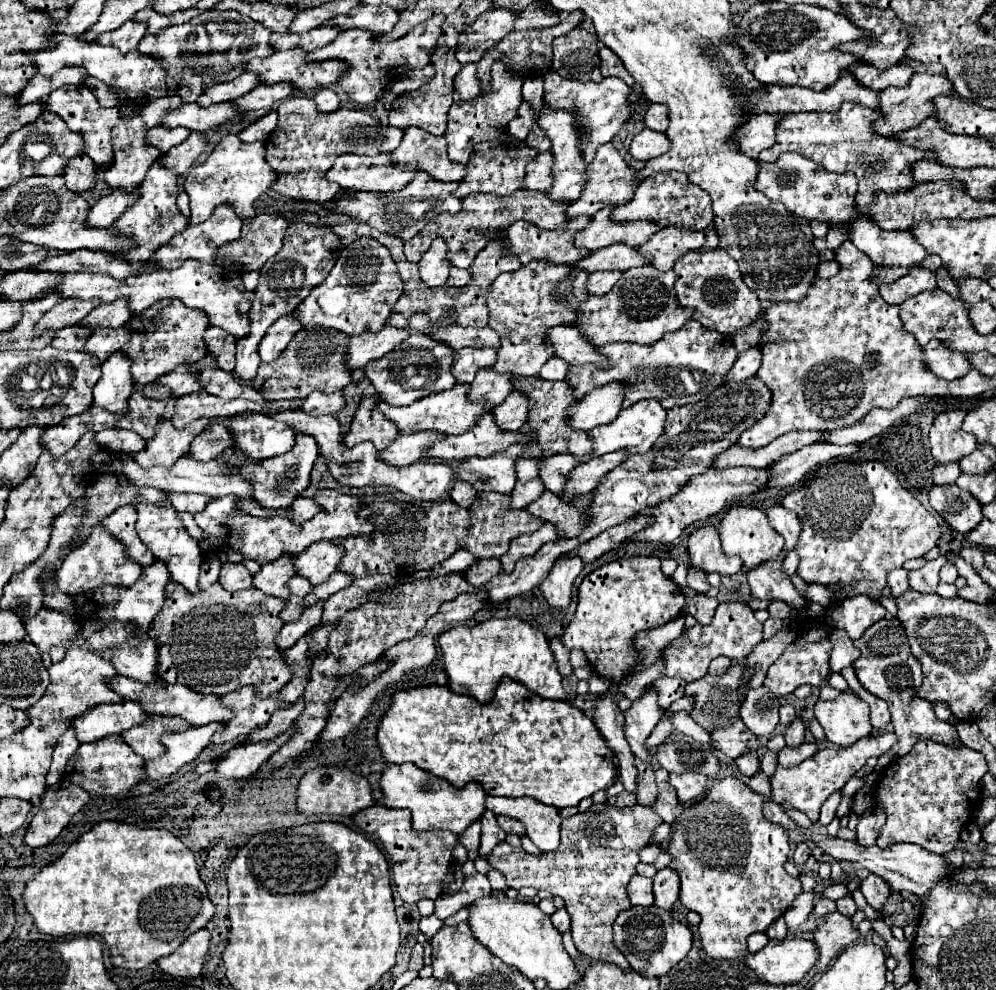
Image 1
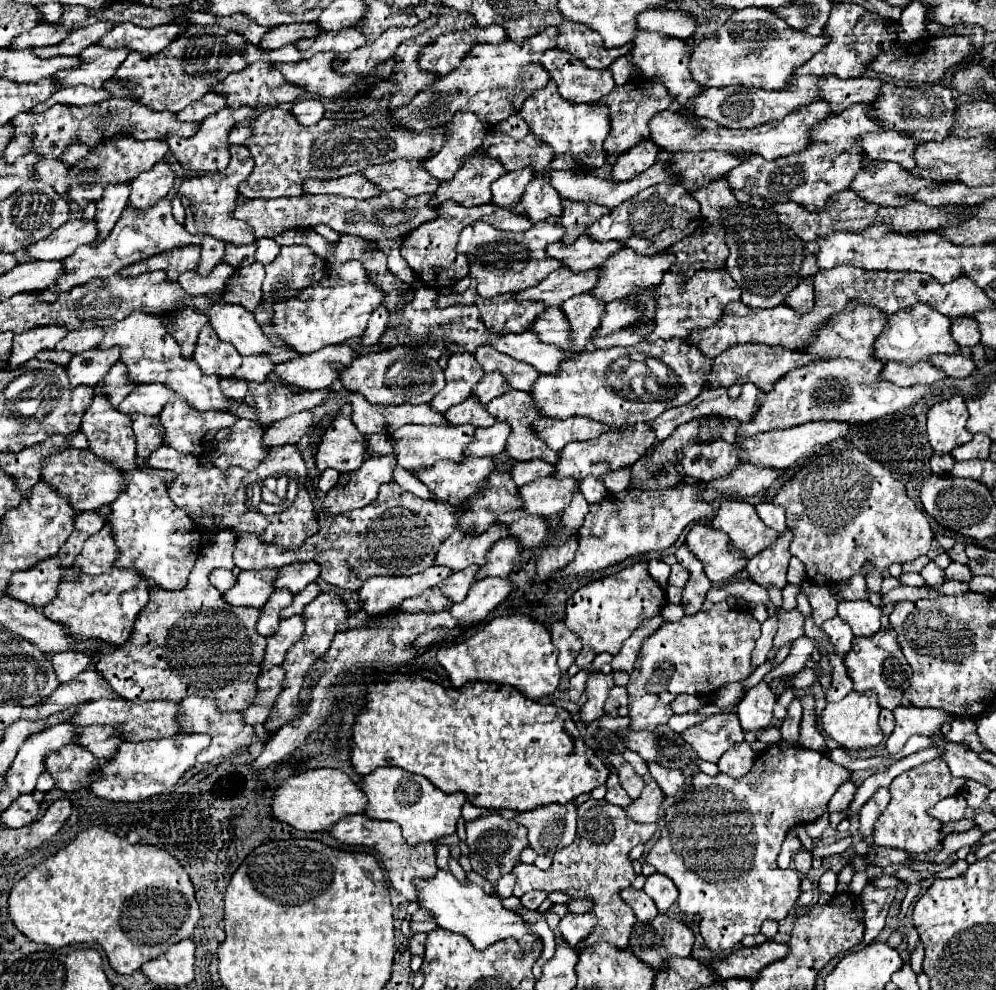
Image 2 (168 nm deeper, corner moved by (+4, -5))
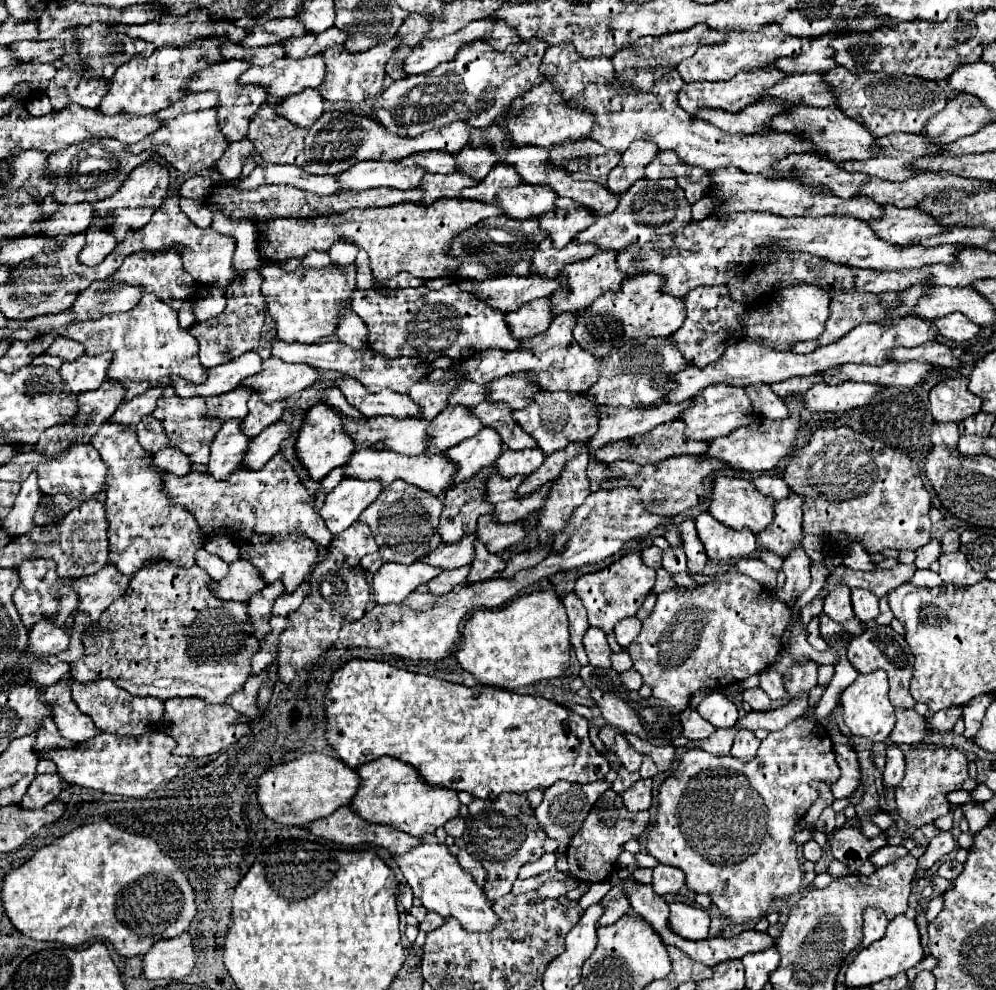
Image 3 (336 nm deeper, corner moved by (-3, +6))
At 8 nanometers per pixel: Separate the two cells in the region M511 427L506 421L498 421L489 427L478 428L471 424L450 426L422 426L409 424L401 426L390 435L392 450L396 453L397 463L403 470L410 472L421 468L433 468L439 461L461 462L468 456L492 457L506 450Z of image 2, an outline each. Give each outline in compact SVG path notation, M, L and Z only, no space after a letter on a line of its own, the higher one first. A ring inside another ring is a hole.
M507 420L495 422L489 427L477 428L472 444L468 446L468 456L495 458L506 450L510 431Z
M409 424L401 426L390 435L392 450L396 453L397 463L403 470L410 472L421 468L433 468L439 461L461 462L468 458L467 450L476 436L477 426L471 424L450 426L422 426Z

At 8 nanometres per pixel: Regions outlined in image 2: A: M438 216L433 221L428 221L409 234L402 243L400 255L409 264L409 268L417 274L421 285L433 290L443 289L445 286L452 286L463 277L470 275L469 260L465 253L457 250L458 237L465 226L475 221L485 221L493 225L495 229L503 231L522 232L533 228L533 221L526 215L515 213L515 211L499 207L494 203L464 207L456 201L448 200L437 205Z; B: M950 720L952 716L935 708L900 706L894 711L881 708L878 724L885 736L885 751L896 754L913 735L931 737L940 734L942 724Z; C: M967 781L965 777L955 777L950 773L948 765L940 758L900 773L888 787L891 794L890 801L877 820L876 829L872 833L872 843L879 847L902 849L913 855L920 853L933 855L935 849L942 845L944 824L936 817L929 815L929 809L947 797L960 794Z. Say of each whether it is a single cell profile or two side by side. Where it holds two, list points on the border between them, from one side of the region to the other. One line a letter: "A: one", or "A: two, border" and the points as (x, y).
A: one
B: two, border (892, 711), (894, 726), (892, 731), (885, 737)
C: one

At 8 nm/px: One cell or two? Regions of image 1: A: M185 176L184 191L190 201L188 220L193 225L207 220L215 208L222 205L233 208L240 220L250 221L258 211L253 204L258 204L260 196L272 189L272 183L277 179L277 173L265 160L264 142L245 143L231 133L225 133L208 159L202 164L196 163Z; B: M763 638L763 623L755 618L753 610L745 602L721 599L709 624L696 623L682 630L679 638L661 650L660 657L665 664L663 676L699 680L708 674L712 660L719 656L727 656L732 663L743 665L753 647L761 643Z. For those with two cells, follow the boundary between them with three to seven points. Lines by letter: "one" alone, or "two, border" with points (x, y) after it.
A: one
B: one

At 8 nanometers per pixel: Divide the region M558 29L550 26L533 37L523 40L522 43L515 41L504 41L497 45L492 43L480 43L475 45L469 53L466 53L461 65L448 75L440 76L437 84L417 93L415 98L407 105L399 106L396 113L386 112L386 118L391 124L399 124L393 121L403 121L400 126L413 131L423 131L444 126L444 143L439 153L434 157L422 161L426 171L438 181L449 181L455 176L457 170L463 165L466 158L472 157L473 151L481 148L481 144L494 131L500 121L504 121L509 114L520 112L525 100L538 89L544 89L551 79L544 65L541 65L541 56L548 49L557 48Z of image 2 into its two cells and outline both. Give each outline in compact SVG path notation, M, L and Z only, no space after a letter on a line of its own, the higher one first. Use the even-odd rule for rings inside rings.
M550 26L533 37L524 39L522 43L508 40L497 45L483 42L475 45L469 53L466 53L464 61L461 61L461 65L457 69L448 75L440 76L436 85L417 93L407 105L399 106L396 113L386 112L386 118L391 124L399 124L393 121L401 119L403 121L400 123L402 128L423 131L445 126L456 112L466 111L475 113L479 118L482 118L482 121L495 127L497 123L509 117L509 114L520 112L525 100L538 89L544 89L549 83L551 75L545 70L544 65L541 65L540 59L544 51L557 48L557 33L558 29Z
M459 111L444 126L444 143L439 153L422 161L426 171L438 181L449 181L463 165L466 158L472 157L473 151L494 131L482 118L472 112Z

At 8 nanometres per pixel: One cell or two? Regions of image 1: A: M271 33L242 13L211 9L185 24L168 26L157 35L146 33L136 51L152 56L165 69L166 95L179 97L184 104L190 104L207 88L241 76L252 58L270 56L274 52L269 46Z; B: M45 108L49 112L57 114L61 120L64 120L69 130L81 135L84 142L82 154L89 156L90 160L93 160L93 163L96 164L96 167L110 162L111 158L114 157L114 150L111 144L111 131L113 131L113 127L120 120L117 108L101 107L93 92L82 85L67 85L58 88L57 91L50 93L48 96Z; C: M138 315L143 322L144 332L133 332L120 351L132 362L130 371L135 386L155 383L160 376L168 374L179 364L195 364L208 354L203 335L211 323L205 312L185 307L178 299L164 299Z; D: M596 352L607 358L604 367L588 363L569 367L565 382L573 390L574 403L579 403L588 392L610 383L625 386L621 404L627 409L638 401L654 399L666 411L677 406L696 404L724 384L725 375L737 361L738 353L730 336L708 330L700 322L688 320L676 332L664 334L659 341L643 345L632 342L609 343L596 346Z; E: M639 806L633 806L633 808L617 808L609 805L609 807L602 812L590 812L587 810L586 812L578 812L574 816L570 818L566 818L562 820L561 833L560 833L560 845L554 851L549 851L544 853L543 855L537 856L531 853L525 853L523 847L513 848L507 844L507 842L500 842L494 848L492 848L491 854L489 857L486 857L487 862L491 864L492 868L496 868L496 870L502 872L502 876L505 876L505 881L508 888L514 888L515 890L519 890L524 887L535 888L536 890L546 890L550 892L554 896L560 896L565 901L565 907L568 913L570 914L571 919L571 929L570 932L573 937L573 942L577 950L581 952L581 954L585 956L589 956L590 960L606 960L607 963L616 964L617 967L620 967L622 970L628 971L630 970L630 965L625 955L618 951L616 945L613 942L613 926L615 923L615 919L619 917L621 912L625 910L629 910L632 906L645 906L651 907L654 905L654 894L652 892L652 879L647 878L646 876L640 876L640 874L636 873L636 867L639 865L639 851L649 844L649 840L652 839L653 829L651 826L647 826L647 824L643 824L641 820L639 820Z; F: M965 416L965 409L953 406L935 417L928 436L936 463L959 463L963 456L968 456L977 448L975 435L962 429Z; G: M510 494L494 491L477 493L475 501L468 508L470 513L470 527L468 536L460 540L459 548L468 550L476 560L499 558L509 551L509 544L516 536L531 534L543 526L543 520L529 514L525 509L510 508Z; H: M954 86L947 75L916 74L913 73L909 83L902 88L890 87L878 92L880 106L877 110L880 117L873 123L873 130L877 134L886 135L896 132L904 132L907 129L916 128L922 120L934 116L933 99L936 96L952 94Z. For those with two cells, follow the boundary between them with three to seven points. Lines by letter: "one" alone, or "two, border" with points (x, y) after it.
A: one
B: one
C: one
D: one
E: two, border (636, 873), (631, 877), (626, 887), (626, 894), (632, 905)
F: one
G: one
H: one

